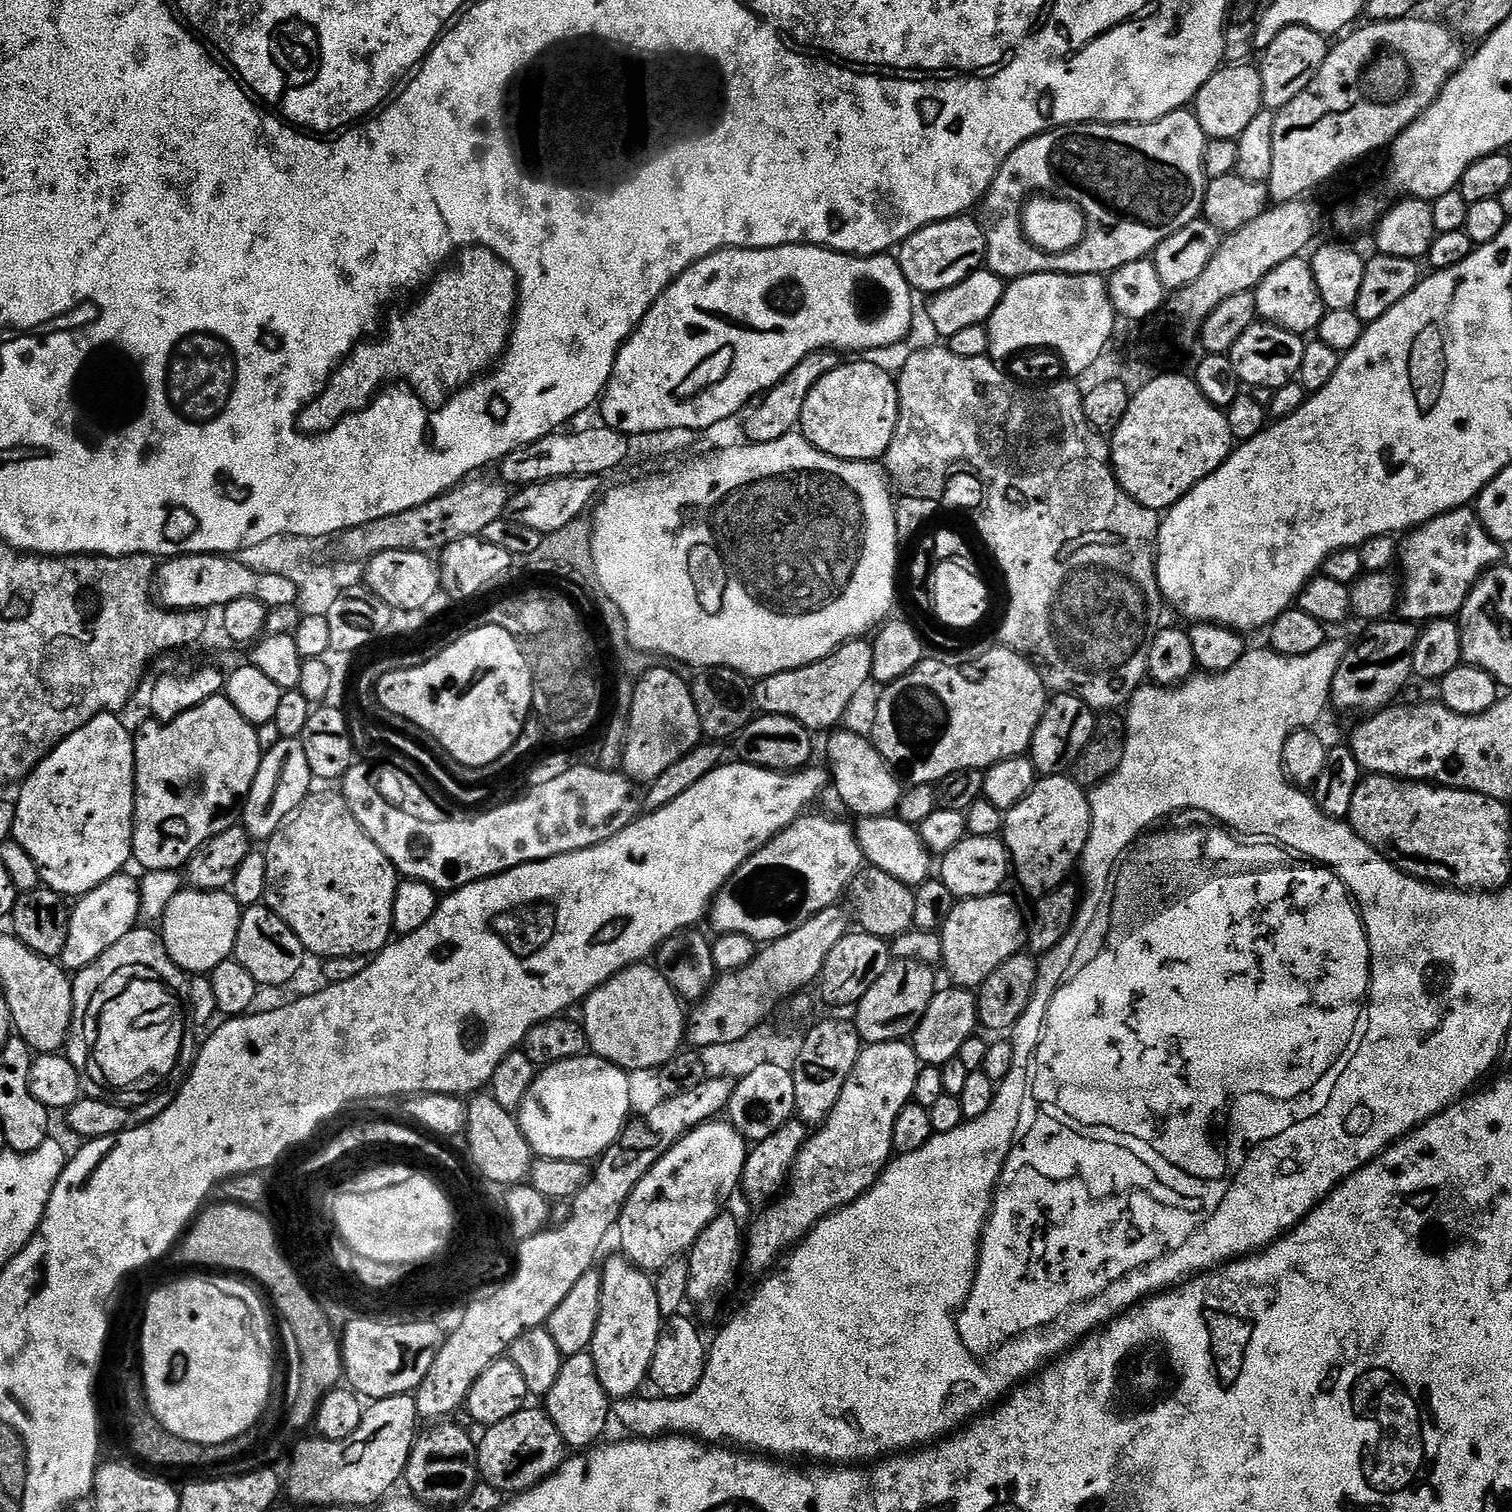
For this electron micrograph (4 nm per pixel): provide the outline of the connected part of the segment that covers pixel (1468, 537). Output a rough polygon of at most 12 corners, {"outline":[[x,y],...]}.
{"outline":[[1471,507],[1399,541],[1405,621],[1452,618],[1501,545]]}

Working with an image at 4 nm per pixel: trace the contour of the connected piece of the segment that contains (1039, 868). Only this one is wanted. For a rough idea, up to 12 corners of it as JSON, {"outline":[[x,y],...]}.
{"outline":[[1068,774],[1004,812],[1017,882],[1039,898],[1075,869],[1091,820]]}

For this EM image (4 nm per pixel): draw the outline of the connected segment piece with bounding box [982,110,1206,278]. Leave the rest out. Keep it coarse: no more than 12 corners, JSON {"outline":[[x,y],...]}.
{"outline":[[1192,110],[1068,124],[1068,162],[1012,196],[1072,208],[1080,250],[982,226],[987,271],[1094,276],[1151,257],[1201,211]]}

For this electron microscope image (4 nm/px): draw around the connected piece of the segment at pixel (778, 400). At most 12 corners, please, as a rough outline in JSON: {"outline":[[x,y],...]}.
{"outline":[[832,350],[810,353],[744,416],[743,439],[761,444],[800,423],[806,394],[836,368]]}

